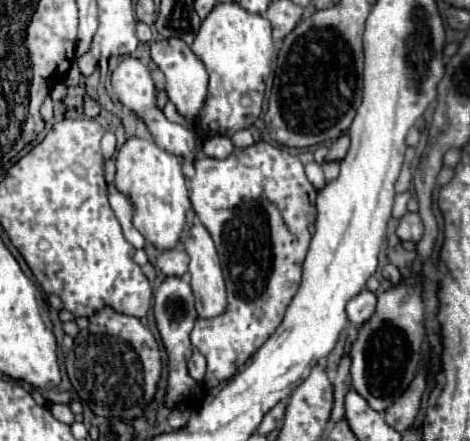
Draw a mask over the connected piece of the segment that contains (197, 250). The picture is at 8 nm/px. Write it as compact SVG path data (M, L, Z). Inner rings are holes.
M193 224L187 240L185 240L185 250L191 258L189 262L189 274L191 274L191 288L195 294L195 306L197 306L197 314L201 318L215 318L219 314L225 312L227 308L227 292L225 292L225 280L223 280L223 272L221 272L221 264L219 264L219 256L215 250L215 244L207 232L207 228L203 224Z

